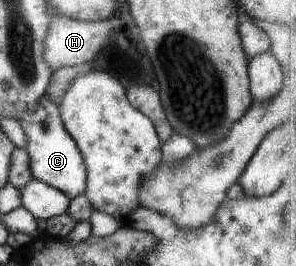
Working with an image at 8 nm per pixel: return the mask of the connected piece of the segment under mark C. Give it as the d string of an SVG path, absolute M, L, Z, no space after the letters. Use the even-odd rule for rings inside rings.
M47 91L41 93L33 111L23 111L17 121L27 139L27 145L23 147L23 151L27 153L27 159L29 159L27 163L29 163L29 173L32 179L59 189L69 199L81 195L85 191L85 165L77 145L65 131L55 103L49 99Z

